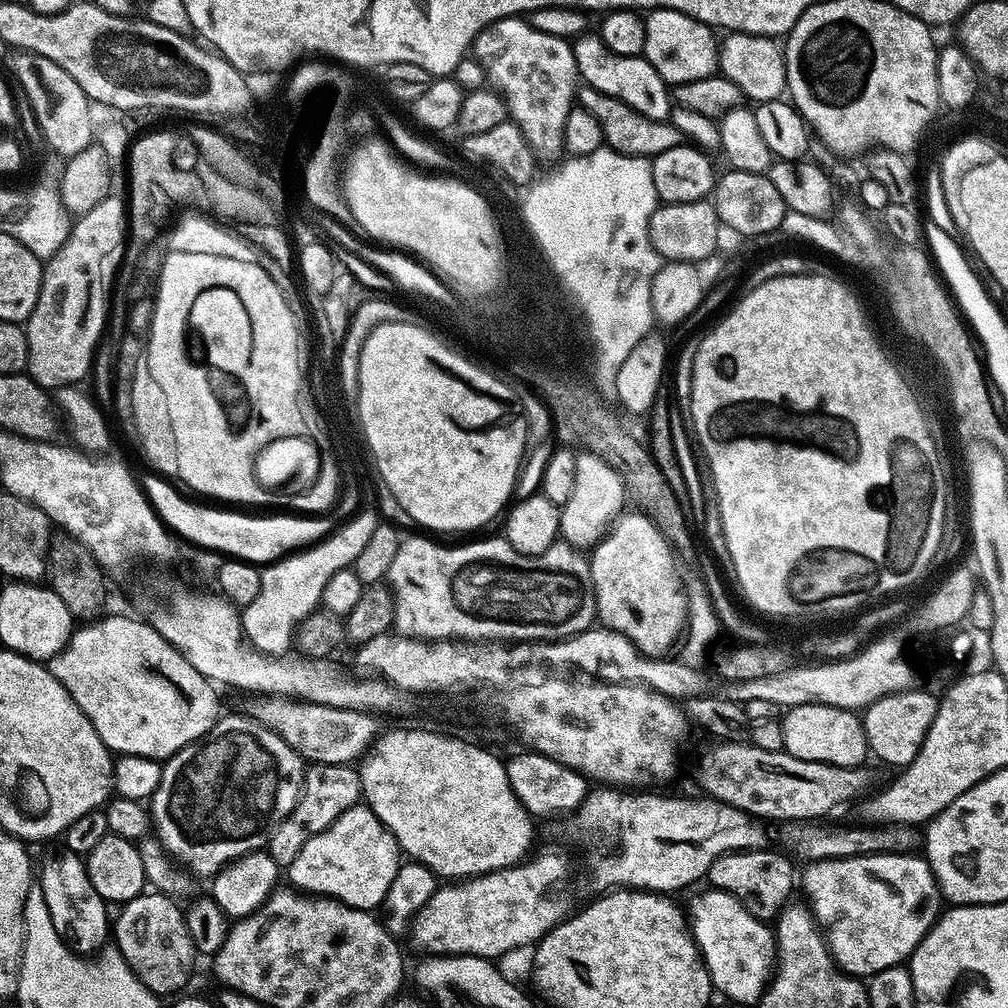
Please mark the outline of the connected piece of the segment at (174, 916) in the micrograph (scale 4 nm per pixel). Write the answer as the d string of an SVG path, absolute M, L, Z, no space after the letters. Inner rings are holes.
M148 890L128 901L114 916L114 947L120 951L132 973L161 998L184 990L179 988L187 986L192 967L198 961L196 947L184 921L185 909L179 908L174 901L171 895Z

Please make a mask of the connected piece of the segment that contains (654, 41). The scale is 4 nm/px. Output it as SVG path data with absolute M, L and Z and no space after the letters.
M653 8L644 16L646 46L644 59L658 70L658 74L669 86L698 82L698 78L717 75L720 63L718 36L707 24L698 22L678 10Z

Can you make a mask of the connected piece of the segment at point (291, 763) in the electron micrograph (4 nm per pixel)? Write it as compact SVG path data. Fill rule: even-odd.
M243 714L237 716L221 715L211 730L202 738L198 738L194 743L187 744L182 750L178 750L173 756L169 756L163 761L160 770L160 781L150 798L150 824L154 829L154 836L161 847L167 852L168 856L175 861L177 865L188 867L196 876L205 876L211 878L216 875L220 869L227 866L231 860L236 860L239 856L244 856L247 852L259 852L267 845L274 825L290 814L300 797L300 789L304 787L304 774L306 771L306 762L278 734L274 734L266 726L262 726L256 720L250 719Z

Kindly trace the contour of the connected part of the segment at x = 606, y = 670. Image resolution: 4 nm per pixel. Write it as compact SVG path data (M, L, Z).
M603 626L587 628L577 636L569 636L555 642L544 642L539 645L540 656L552 664L573 664L581 668L583 675L595 678L605 684L642 684L669 696L677 702L694 700L709 691L707 671L683 663L680 658L649 658L643 656L622 634Z

